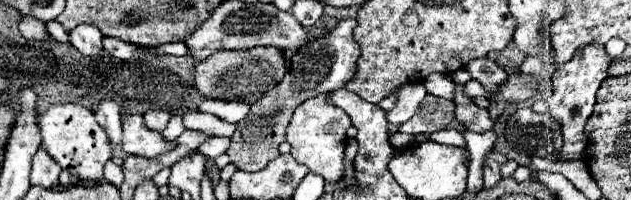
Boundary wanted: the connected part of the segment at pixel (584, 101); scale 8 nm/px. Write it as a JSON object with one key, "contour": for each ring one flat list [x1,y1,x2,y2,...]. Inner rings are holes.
{"contour":[[587,45,583,49,579,49,579,53,575,53,575,57,557,69,555,75,555,91,549,99,549,111,551,115,561,123,561,133,563,133,563,151,569,153,575,159,583,157,583,145,585,145,585,137,583,137,583,127,587,117,593,111,595,105,595,93,601,85,603,77,603,65,607,65,607,61,611,61,611,57,607,57,605,47,603,45]]}

